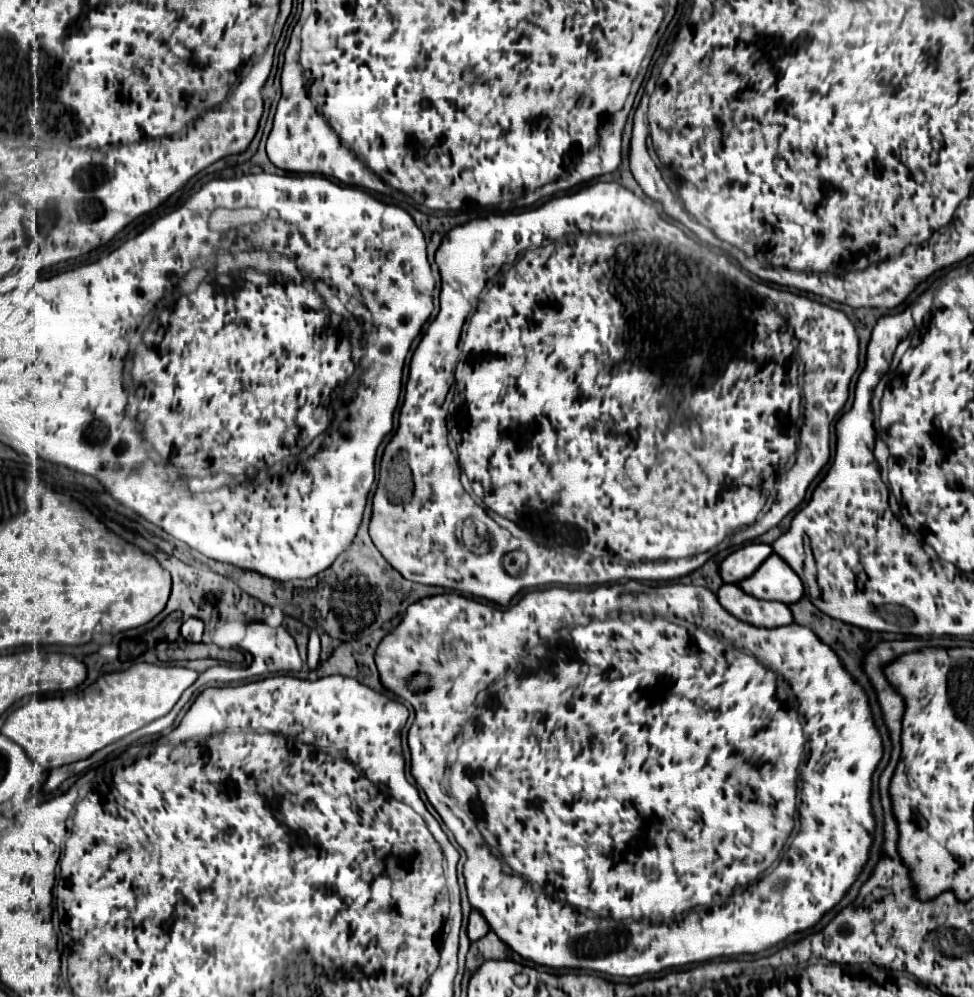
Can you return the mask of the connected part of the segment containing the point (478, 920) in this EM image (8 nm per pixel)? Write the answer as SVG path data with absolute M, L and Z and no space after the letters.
M472 910L470 914L470 922L468 922L468 938L470 942L476 942L480 938L484 938L488 934L488 922L484 922L484 916L480 916L476 910Z

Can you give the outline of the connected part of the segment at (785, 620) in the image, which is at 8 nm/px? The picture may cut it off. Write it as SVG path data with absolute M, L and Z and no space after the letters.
M724 584L716 596L718 596L718 602L730 614L736 614L744 622L752 622L754 626L776 628L776 626L788 626L794 622L790 606L786 606L784 602L768 602L768 600L752 598L740 586Z

